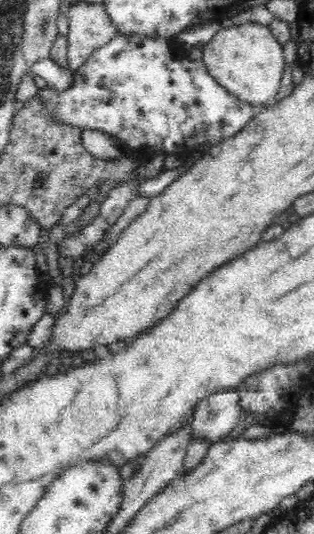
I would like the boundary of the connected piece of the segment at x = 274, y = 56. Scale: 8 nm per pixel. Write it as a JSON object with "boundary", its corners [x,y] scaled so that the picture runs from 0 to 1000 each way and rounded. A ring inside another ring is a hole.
{"boundary":[[[783,41],[758,49],[701,54],[669,77],[650,82],[640,92],[640,110],[666,137],[723,172],[825,202],[866,189],[869,182],[892,172],[892,157],[898,157],[892,148],[904,139],[904,122],[911,118],[904,116],[901,94],[901,82],[869,66],[854,47]]]}

